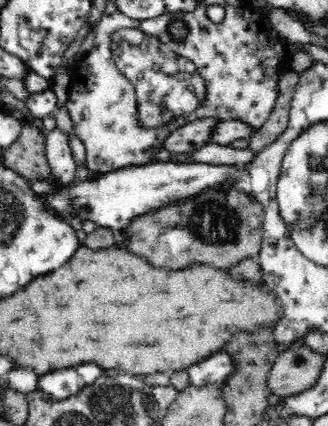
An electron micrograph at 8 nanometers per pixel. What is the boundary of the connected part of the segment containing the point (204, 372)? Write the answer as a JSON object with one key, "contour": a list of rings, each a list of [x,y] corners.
{"contour":[[[217,353],[207,357],[205,361],[189,367],[189,386],[203,387],[203,385],[221,384],[232,373],[231,358],[225,353]]]}

